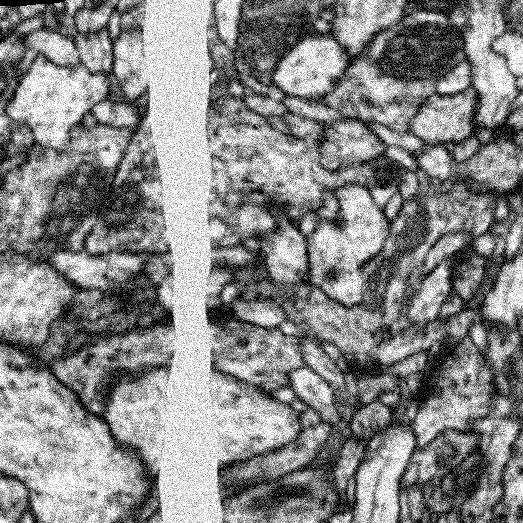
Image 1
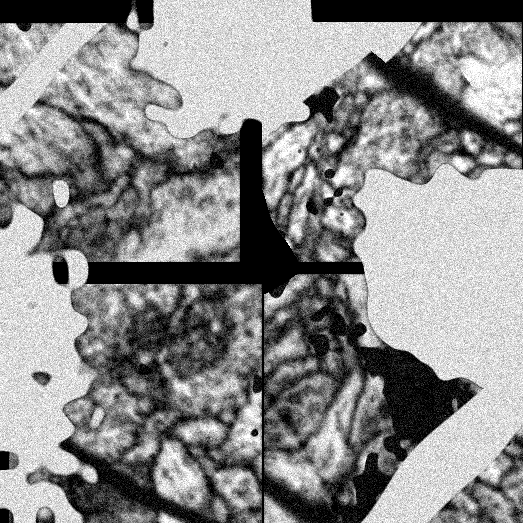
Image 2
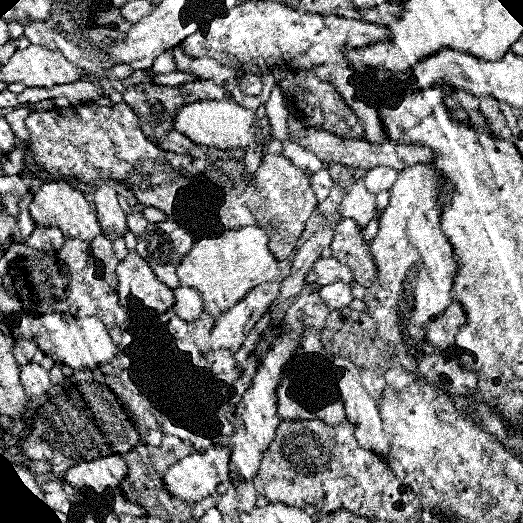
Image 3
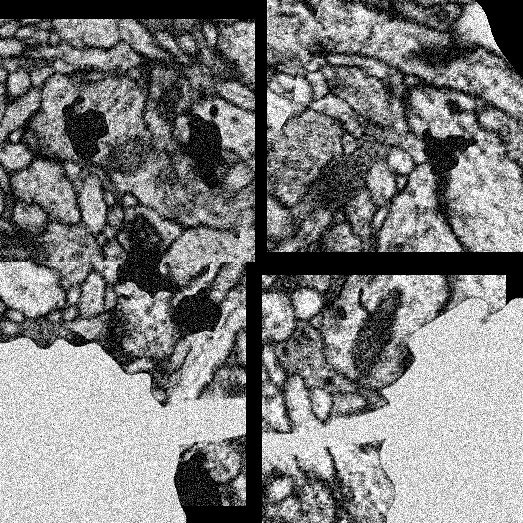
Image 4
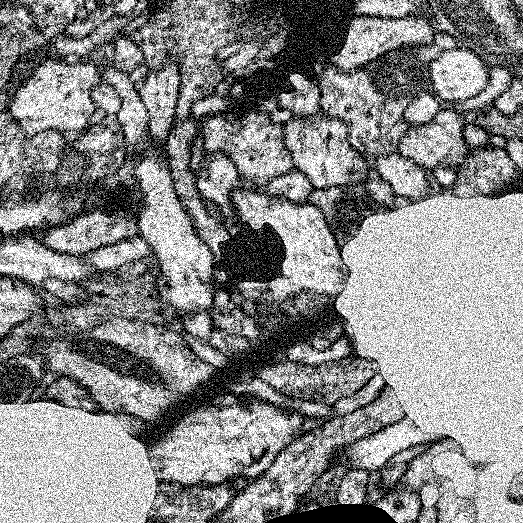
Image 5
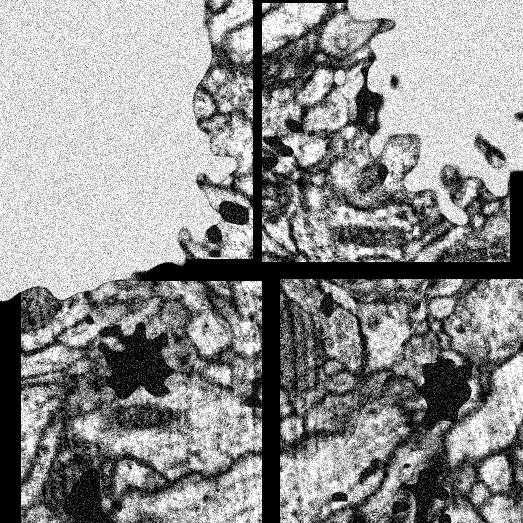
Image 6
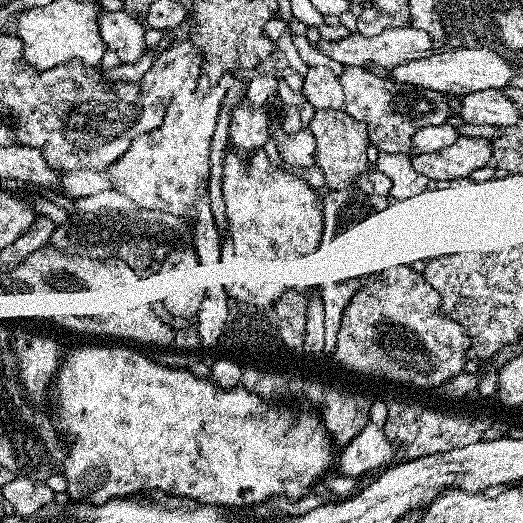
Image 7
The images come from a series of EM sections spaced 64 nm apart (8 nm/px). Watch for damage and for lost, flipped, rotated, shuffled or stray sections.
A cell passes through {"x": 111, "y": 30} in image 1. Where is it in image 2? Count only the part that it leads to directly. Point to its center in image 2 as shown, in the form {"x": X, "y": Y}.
{"x": 218, "y": 506}

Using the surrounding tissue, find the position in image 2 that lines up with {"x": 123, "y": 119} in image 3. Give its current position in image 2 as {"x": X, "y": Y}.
{"x": 383, "y": 101}

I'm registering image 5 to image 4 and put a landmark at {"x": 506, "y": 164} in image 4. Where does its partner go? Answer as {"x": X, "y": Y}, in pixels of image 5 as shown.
{"x": 189, "y": 477}

